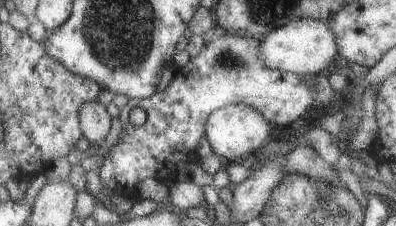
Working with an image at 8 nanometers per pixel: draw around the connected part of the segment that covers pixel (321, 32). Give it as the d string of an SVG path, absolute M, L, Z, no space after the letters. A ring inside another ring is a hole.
M304 19L292 21L270 35L261 37L262 59L268 67L280 69L303 75L319 76L324 69L334 66L333 60L342 58L338 43L336 43L336 33L330 29L329 21L320 21L318 19Z

